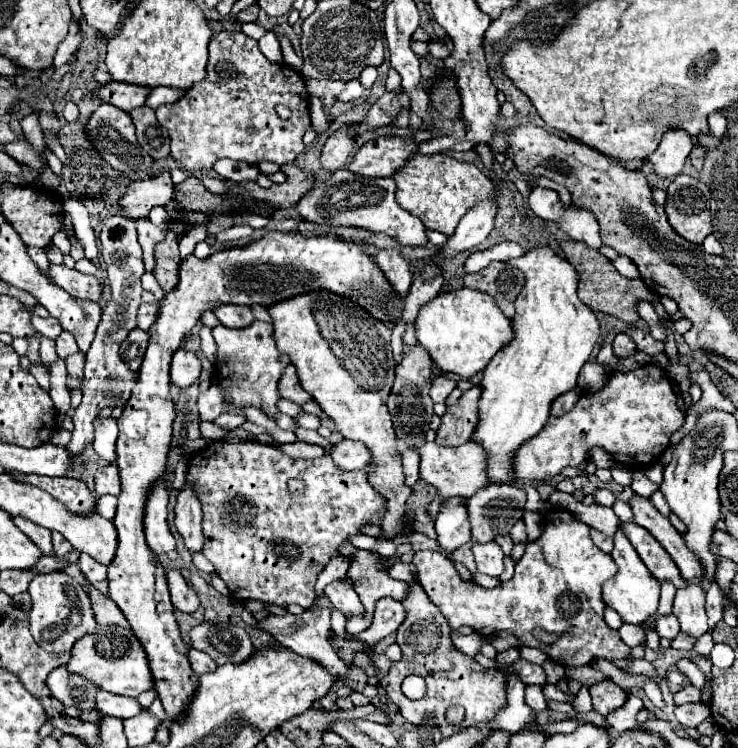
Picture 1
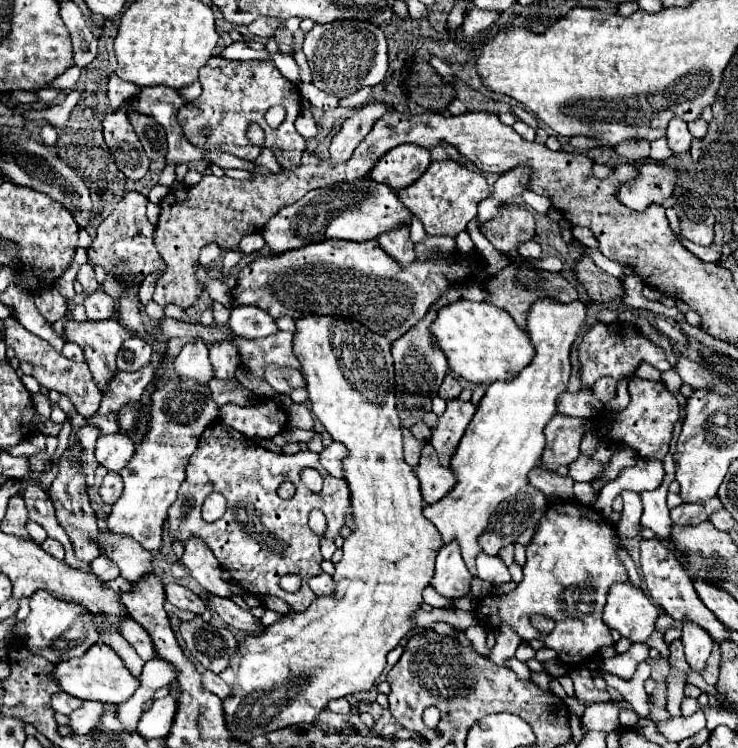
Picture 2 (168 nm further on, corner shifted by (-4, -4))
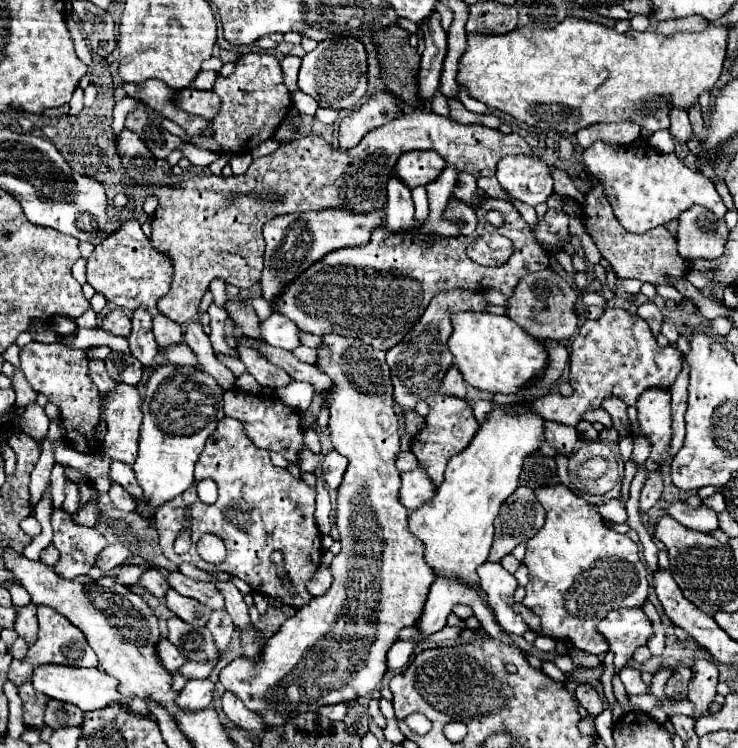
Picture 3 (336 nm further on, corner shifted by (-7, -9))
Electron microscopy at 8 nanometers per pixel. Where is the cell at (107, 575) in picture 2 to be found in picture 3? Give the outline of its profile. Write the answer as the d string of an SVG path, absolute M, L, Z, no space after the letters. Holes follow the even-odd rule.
M138 561L138 565L122 565L118 569L118 573L114 575L114 581L116 583L122 583L122 585L134 585L138 581L138 577L142 575L142 571L146 567L154 567L154 563L148 563L148 561Z

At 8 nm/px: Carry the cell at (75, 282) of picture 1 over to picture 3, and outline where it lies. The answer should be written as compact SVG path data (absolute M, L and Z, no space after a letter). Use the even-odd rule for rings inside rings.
M112 309L104 319L102 319L102 329L106 333L112 333L112 335L120 335L120 337L128 337L130 335L130 329L132 329L132 323L130 323L130 317L120 309Z

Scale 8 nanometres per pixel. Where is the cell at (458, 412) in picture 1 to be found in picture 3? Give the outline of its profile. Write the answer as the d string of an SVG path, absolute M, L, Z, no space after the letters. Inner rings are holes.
M434 393L428 397L426 403L430 405L430 415L426 417L424 429L412 439L412 453L416 455L418 461L422 461L422 465L428 471L428 477L440 485L444 479L444 469L446 469L448 459L460 453L472 441L474 433L478 431L478 421L474 419L472 409L466 399Z

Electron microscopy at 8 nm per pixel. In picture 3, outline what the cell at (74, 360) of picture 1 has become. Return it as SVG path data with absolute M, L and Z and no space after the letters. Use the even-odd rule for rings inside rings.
M32 341L32 343L28 343L26 347L20 349L20 367L22 367L28 383L32 385L32 389L42 393L42 395L46 395L50 403L60 407L62 423L66 427L66 439L70 441L70 445L76 451L80 451L80 453L98 453L98 451L102 451L100 445L94 441L96 425L100 421L100 393L98 393L98 389L94 387L94 383L88 377L88 359L86 359L86 353L82 349L68 349L66 345L62 345L58 341L50 343L50 345Z

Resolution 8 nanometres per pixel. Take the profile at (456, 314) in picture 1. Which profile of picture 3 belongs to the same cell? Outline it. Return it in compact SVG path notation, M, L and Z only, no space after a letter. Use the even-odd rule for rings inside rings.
M458 313L452 319L454 331L448 347L454 355L454 365L460 369L466 383L490 393L518 393L526 383L534 381L548 363L548 353L540 341L530 337L506 315L492 313Z

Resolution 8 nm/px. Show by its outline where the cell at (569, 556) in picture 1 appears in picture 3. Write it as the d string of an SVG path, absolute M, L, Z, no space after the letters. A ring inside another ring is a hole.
M564 485L554 487L540 487L536 489L536 497L546 509L546 523L544 527L528 539L528 549L524 557L524 565L530 571L530 583L526 585L524 605L542 619L540 633L552 637L556 641L572 643L574 649L600 655L608 651L606 639L596 631L598 621L606 617L612 609L622 607L640 607L648 597L648 579L646 569L638 557L638 545L622 533L612 531L604 519L578 495L574 495Z

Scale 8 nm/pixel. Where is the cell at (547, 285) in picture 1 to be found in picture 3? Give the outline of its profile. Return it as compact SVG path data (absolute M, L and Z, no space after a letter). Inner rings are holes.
M530 401L494 405L480 423L470 445L452 457L446 467L444 483L436 495L420 509L410 513L410 531L426 545L424 557L440 575L456 577L474 585L476 569L488 559L494 537L494 519L502 503L516 491L524 459L544 443L544 419L536 415Z

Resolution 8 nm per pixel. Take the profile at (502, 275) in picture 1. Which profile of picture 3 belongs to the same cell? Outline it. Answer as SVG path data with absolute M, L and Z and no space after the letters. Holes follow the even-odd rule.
M544 269L538 273L524 275L518 281L514 295L508 297L506 313L522 329L526 329L534 339L562 341L562 339L570 339L576 331L576 325L578 325L578 317L574 311L576 301L578 301L578 295L574 287L564 277L560 277L556 271Z

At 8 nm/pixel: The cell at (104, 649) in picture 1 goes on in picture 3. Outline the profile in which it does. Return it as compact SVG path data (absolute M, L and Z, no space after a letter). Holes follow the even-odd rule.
M46 665L46 667L38 667L32 675L32 685L36 691L48 695L50 699L58 699L64 703L72 703L78 705L82 711L94 711L94 709L102 709L110 703L116 701L130 701L134 697L124 697L118 691L118 681L110 675L106 675L106 671L100 671L98 667L94 669L82 669L82 667L58 667L58 665Z

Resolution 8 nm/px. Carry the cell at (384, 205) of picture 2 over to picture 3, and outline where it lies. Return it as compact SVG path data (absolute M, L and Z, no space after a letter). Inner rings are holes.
M326 209L326 211L308 211L302 215L280 215L270 219L264 225L266 253L264 253L264 271L262 271L262 295L268 303L282 291L286 283L298 277L306 267L322 259L326 253L342 247L358 247L370 241L372 229L382 225L382 209L370 213L354 213L346 209Z

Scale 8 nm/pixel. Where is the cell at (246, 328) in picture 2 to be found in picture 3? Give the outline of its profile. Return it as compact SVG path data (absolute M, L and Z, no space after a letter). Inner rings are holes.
M272 311L272 315L264 321L260 321L260 335L268 345L292 351L294 347L300 345L298 341L298 327L286 319L284 315Z

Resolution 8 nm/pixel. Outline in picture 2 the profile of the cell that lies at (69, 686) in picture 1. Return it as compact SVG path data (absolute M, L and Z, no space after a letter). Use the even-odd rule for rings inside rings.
M55 692L53 698L51 698L51 708L59 714L71 714L73 710L77 710L83 702L79 702L77 698L71 698L69 694L63 694L63 692Z

